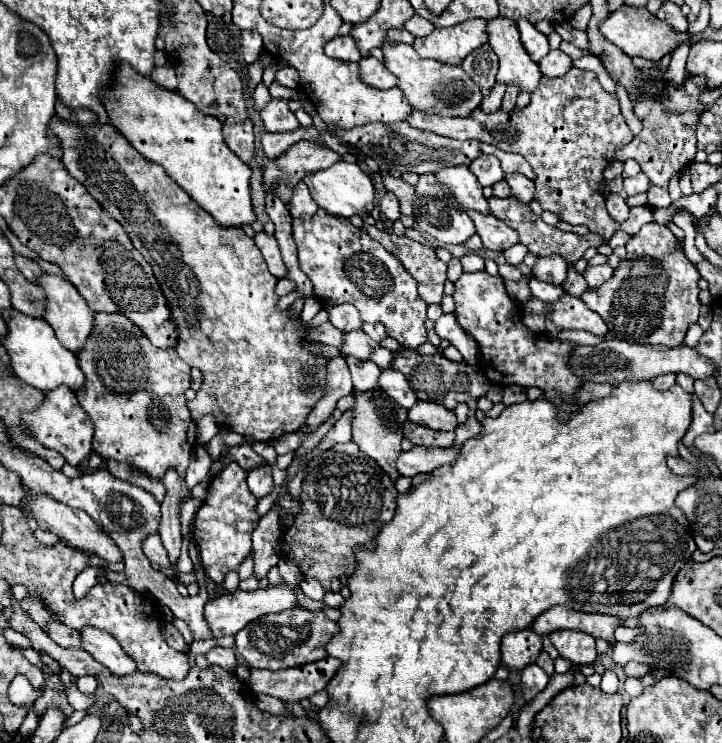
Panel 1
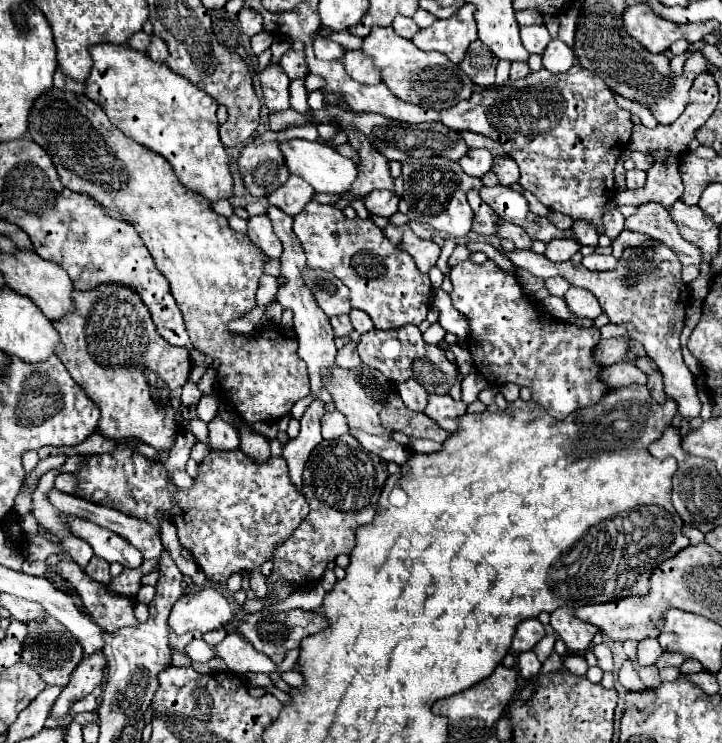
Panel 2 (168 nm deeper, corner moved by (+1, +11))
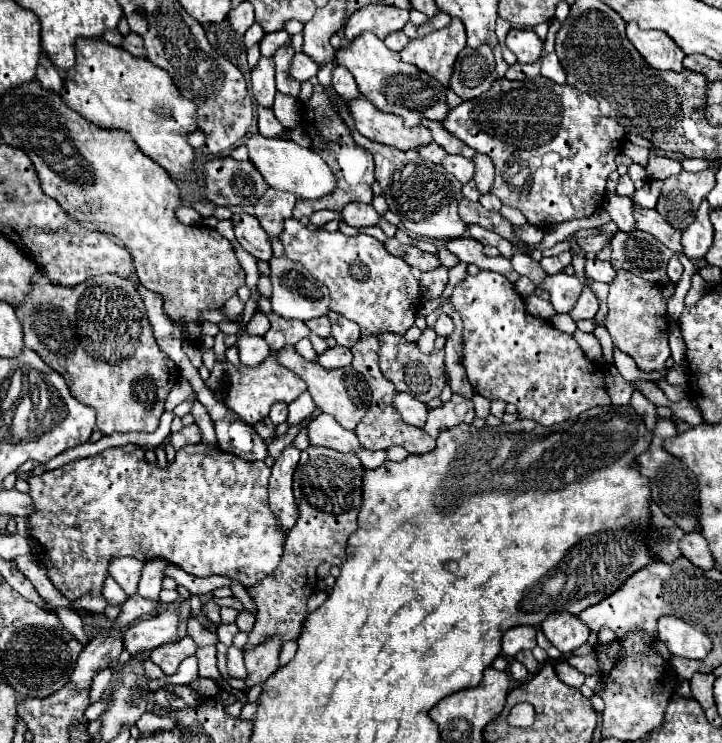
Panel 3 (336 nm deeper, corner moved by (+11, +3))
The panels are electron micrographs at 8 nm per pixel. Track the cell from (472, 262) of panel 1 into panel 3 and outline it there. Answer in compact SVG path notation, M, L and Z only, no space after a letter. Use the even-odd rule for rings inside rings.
M440 266L440 268L432 270L432 272L422 274L422 278L420 278L420 288L422 288L420 294L422 294L424 300L440 298L446 284L448 284L448 268Z

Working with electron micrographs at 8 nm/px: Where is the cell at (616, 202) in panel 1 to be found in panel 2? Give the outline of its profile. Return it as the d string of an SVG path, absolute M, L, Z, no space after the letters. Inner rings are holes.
M612 206L612 210L604 214L602 222L604 222L604 230L606 230L604 234L606 234L610 240L614 240L614 238L624 230L624 216L620 214L618 206Z

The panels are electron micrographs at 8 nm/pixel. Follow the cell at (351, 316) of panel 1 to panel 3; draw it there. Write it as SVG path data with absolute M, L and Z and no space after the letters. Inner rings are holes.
M272 256L270 258L270 280L274 286L272 292L272 310L282 316L282 318L294 318L294 320L310 320L314 316L326 316L328 314L328 304L330 304L330 296L328 296L328 288L324 288L324 284L320 284L320 280L316 280L300 262L294 262L286 256Z

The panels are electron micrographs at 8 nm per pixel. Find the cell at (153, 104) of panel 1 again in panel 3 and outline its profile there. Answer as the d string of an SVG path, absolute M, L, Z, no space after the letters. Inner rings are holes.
M78 38L76 64L64 76L62 100L100 128L128 130L136 146L172 178L196 184L192 172L194 148L186 142L188 134L196 130L196 104L186 100L168 72L154 66L148 58L132 56L102 38Z

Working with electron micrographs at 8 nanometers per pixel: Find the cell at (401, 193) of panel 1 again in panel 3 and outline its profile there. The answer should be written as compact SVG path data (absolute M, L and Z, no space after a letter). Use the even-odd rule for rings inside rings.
M314 86L314 92L312 92L310 100L306 100L302 104L302 124L300 126L310 136L312 150L316 154L320 154L320 158L330 166L332 174L336 176L336 188L328 196L322 196L318 200L302 200L302 198L298 198L292 216L296 220L306 220L306 218L312 216L312 212L318 212L318 210L338 210L340 212L350 202L372 204L372 198L374 198L372 188L370 188L372 182L374 182L374 160L372 160L372 154L368 150L360 148L352 140L352 134L350 134L348 126L338 116L338 112L332 108L332 104L330 104L326 92L322 90L322 86Z

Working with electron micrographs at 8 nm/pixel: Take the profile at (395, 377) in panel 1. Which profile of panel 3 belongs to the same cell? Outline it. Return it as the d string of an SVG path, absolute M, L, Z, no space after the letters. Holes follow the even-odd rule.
M396 394L394 406L396 406L398 414L400 414L408 424L412 424L412 426L416 426L416 428L424 428L426 416L428 416L428 408L426 408L424 402L416 400L416 396Z

